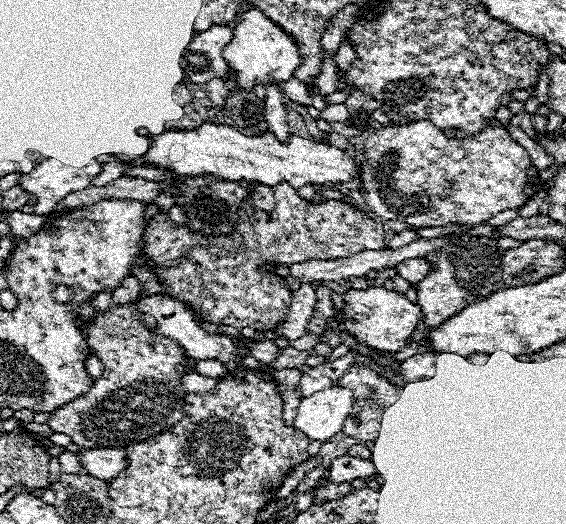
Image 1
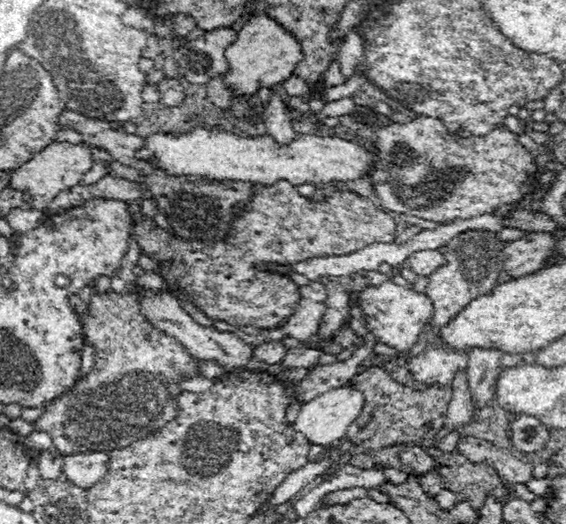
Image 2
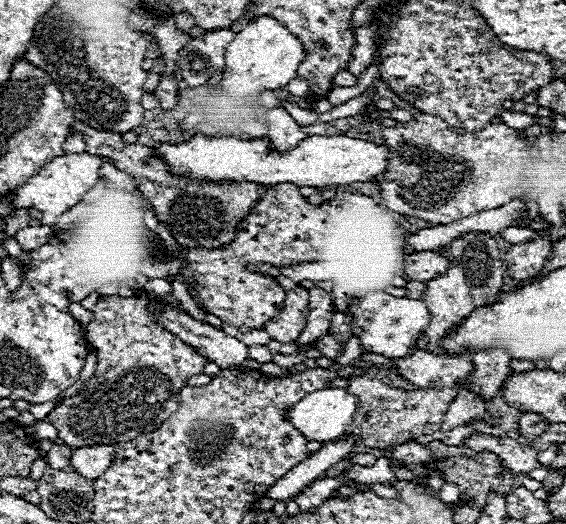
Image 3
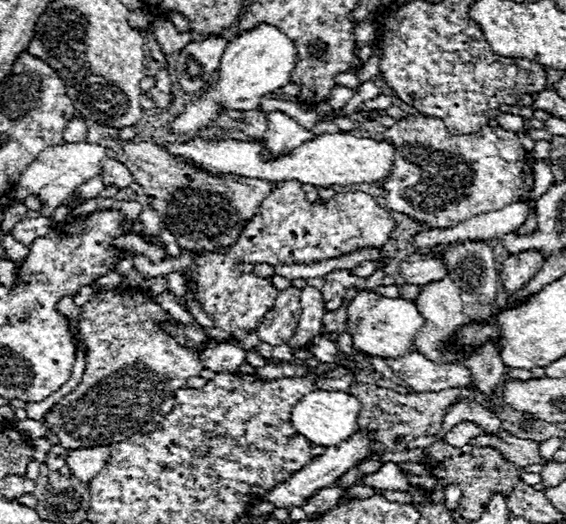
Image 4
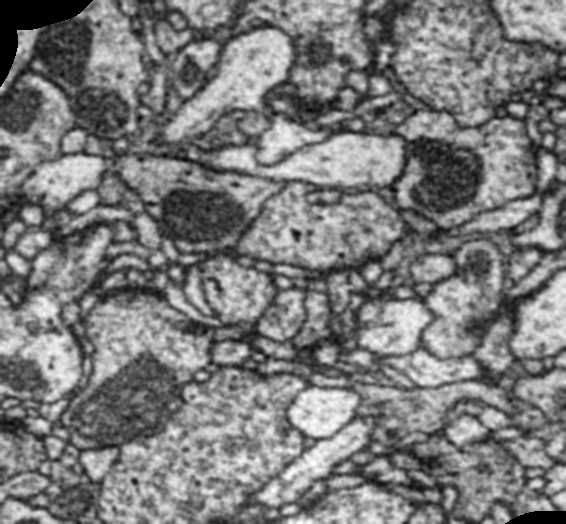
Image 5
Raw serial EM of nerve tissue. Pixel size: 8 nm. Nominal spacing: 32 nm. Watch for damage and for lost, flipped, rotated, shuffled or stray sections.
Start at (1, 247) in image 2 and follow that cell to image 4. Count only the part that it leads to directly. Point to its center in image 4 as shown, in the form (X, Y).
(6, 269)

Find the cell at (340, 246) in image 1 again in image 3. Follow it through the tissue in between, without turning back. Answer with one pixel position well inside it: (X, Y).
(284, 229)

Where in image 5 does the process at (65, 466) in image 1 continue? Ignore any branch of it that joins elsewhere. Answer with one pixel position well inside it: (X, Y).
(70, 456)

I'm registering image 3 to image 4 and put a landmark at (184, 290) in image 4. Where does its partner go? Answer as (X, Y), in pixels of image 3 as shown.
(187, 288)

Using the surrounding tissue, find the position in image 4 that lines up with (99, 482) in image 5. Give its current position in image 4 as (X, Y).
(89, 484)

